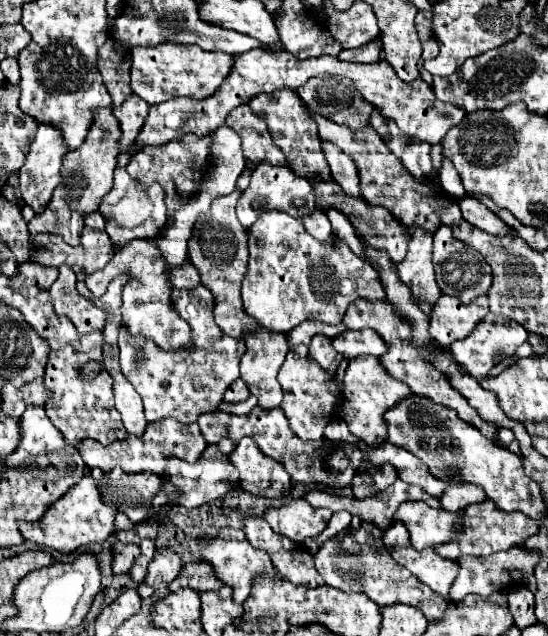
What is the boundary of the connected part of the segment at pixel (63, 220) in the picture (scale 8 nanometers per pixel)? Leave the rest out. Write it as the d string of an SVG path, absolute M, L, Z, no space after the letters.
M99 108L93 114L93 124L87 134L87 140L77 148L71 150L63 156L63 182L55 188L51 204L47 204L45 212L37 214L29 222L29 232L31 236L37 236L41 232L57 234L61 236L69 246L81 246L81 230L83 230L83 220L87 214L99 210L101 198L111 190L113 186L113 170L117 166L117 140L121 136L119 122L113 116L111 108Z

